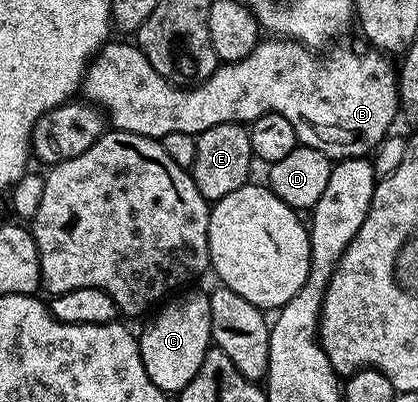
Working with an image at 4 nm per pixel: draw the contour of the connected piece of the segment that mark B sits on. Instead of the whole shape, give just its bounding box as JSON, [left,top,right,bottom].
[82,39,400,159]

